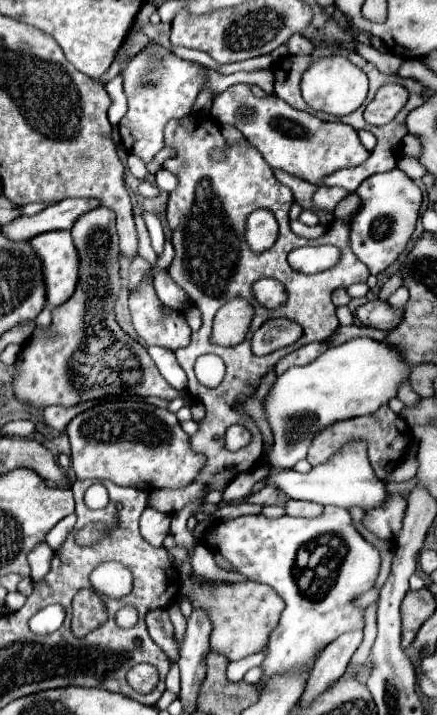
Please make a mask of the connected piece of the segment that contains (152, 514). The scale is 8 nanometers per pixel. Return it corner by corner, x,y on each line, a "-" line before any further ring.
146,508
140,518
140,532
150,544
160,546
164,538
170,534
170,516
154,508

